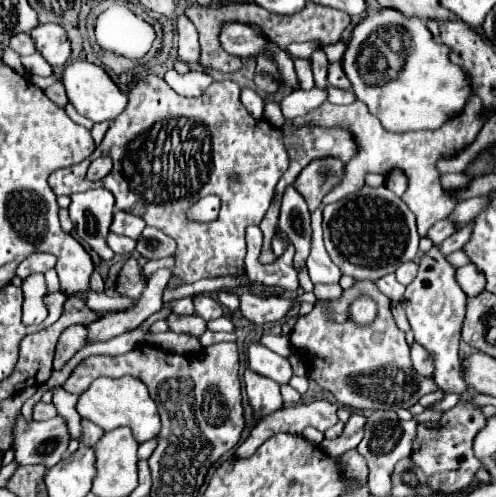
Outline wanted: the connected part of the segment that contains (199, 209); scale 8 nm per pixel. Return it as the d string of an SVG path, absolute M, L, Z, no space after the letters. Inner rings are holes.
M205 196L197 204L193 204L189 218L197 220L197 222L211 222L217 218L219 204L221 204L219 196Z

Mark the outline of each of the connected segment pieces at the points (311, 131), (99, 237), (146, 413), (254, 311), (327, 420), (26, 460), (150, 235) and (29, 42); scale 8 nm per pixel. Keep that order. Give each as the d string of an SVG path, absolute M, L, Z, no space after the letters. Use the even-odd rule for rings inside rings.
M289 120L281 130L285 132L285 146L287 146L287 154L289 154L289 162L291 162L291 164L289 164L289 168L285 170L285 174L281 176L281 180L279 180L279 184L277 184L277 188L275 188L275 198L273 198L273 202L271 202L265 218L263 218L261 224L259 224L259 228L261 228L263 236L265 236L265 240L263 240L263 250L261 250L261 256L259 256L259 260L261 260L263 264L269 264L269 262L277 260L277 256L275 256L273 250L271 250L271 240L273 240L273 236L275 236L275 226L277 226L277 218L279 218L279 204L281 204L283 190L285 190L289 184L295 182L295 178L299 176L299 172L301 172L309 162L313 162L313 160L317 160L317 158L327 158L327 156L339 158L339 160L343 160L343 162L349 162L349 158L353 158L353 154L355 154L355 150L357 150L353 138L351 138L345 130L341 130L341 128L303 126L303 128L297 128L297 130L295 130L295 126L293 126L291 120Z
M105 188L73 194L69 206L69 216L75 224L77 238L89 244L103 260L111 258L111 248L105 240L113 220L113 206L115 198Z
M121 376L121 378L97 378L87 392L79 396L77 410L83 418L95 422L105 432L115 430L119 426L129 426L133 430L133 436L137 442L147 442L151 438L157 438L161 430L161 418L157 412L157 404L151 400L147 386L133 378L133 376Z
M239 294L239 310L253 324L271 324L283 320L296 302L317 304L319 300L315 294L301 294L296 299L273 296L265 300L253 294Z
M315 400L309 404L297 404L291 410L279 410L267 418L263 418L247 436L243 444L237 446L235 454L239 458L251 456L263 442L265 438L271 438L277 432L291 432L291 434L301 434L305 426L313 426L321 432L327 428L335 426L339 422L337 418L337 406L327 402L327 400Z
M19 416L13 442L15 460L21 466L43 464L51 468L63 458L69 440L71 436L67 430L67 422L61 416L45 422L27 422L23 416Z
M147 226L137 242L137 248L139 248L139 254L147 260L159 260L159 258L167 258L167 256L173 256L175 254L175 240L169 238L167 234L163 234L161 230L153 228L153 226Z
M15 34L9 44L11 44L11 48L17 50L21 56L27 56L27 54L35 54L35 52L37 52L37 50L35 50L35 42L33 42L33 38L31 38L29 34Z

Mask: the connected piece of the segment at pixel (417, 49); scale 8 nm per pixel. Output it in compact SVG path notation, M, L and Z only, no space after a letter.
M379 8L361 18L351 30L341 64L357 100L391 132L443 126L473 96L469 76L449 62L449 46L437 42L421 18L405 18L399 10Z

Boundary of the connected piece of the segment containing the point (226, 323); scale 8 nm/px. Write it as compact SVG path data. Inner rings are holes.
M221 316L221 318L217 318L217 320L207 322L207 328L215 330L215 332L219 332L219 330L223 330L223 332L233 332L233 330L235 330L233 322L231 322L229 318L225 318L225 316Z

